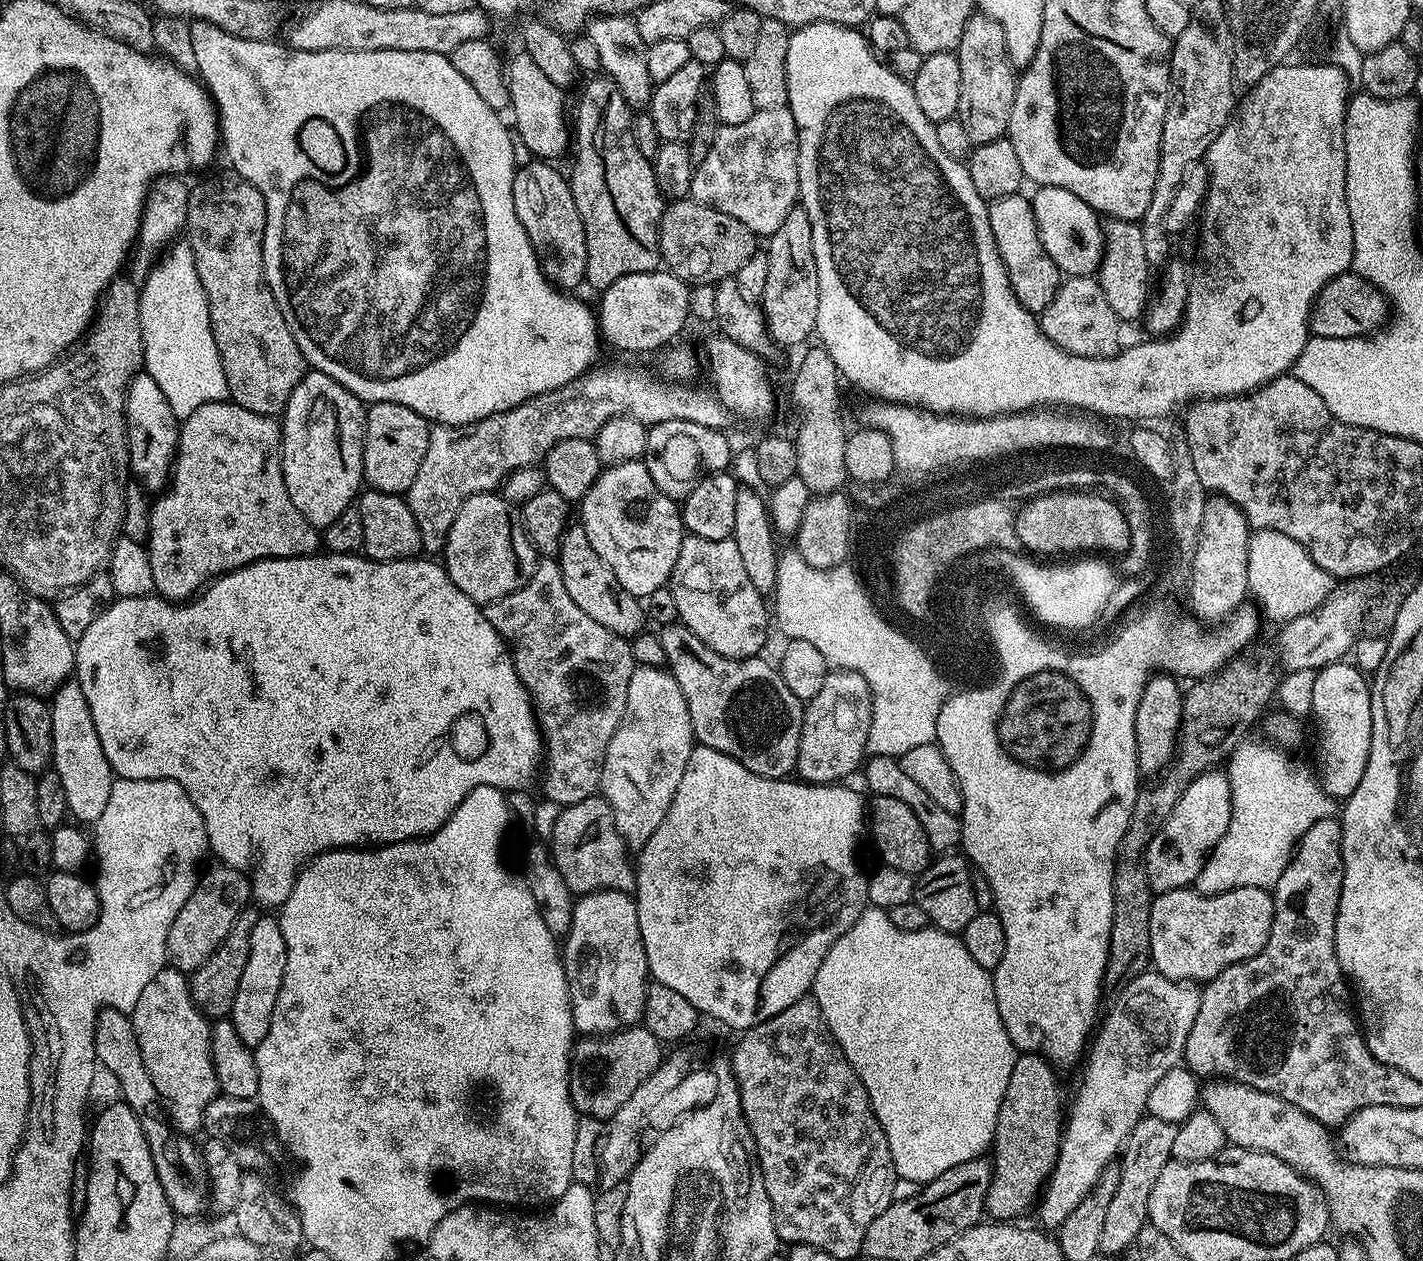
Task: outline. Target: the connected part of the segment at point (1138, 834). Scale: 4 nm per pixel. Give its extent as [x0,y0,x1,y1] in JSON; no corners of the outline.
[1104,658,1278,990]

